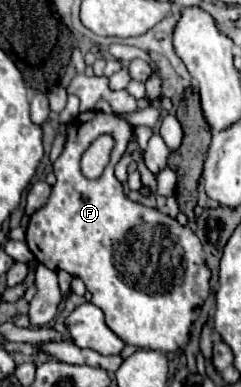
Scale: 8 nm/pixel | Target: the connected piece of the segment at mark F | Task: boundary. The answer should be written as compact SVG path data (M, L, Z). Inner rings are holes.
M88 110L72 118L66 126L64 152L54 162L56 184L46 206L42 206L38 212L30 216L26 240L40 264L54 272L64 270L73 277L82 279L87 291L92 294L91 302L106 314L108 328L126 344L160 352L176 352L188 344L190 328L200 316L200 308L210 294L212 272L202 256L202 244L190 226L180 226L176 218L162 214L156 208L144 206L140 202L132 202L124 194L120 180L114 176L114 166L122 158L130 136L132 124L122 122L114 114ZM104 132L112 132L116 140L112 160L106 166L102 178L86 180L78 170L78 158L88 148L88 144Z

